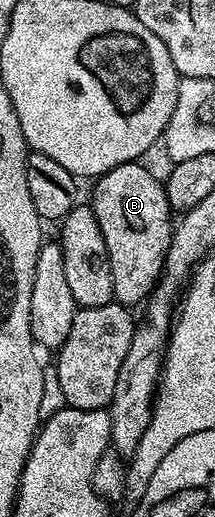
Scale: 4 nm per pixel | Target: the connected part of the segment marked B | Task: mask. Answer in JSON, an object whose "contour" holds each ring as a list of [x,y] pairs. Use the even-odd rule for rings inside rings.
{"contour":[[[134,161],[132,163],[124,163],[119,165],[115,169],[111,169],[106,175],[100,176],[96,180],[97,183],[93,187],[93,200],[91,200],[91,206],[95,213],[95,221],[99,221],[99,229],[103,233],[103,241],[107,245],[107,257],[109,258],[109,264],[111,265],[111,285],[113,286],[113,298],[121,306],[130,309],[136,308],[135,305],[144,304],[148,300],[149,296],[153,294],[154,287],[157,286],[164,270],[165,270],[165,258],[167,257],[167,249],[171,245],[173,240],[173,228],[175,226],[175,212],[172,207],[169,206],[167,201],[167,193],[165,192],[165,184],[160,178],[156,179],[147,168],[144,167],[144,162]]]}

